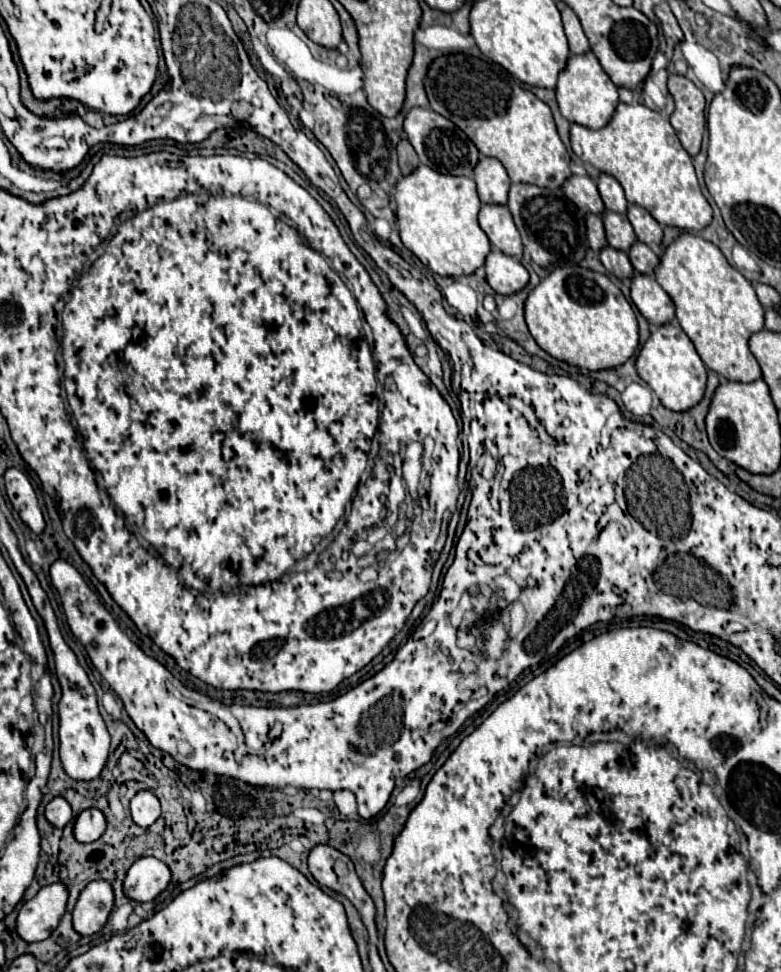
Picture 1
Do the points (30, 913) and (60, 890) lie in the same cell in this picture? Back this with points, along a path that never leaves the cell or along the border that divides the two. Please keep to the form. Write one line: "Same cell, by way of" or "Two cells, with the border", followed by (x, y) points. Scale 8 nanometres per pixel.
Same cell, by way of (32, 915)

